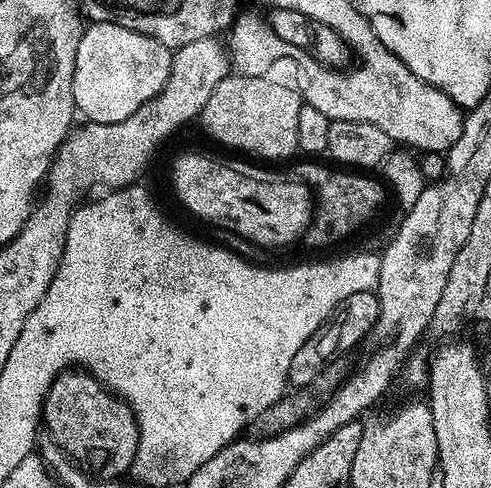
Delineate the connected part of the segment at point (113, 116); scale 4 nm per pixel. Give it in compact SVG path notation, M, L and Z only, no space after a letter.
M90 22L83 29L82 39L76 48L76 62L72 76L72 96L75 111L91 122L119 122L124 120L147 97L149 86L157 87L160 82L158 69L169 67L171 55L164 52L162 43L152 36L124 28L115 22Z

